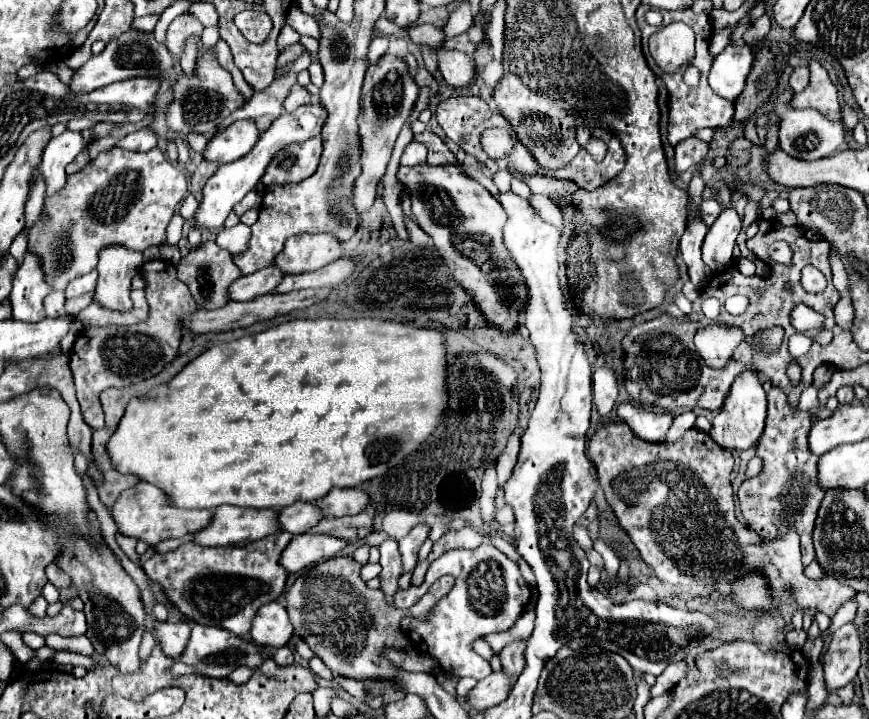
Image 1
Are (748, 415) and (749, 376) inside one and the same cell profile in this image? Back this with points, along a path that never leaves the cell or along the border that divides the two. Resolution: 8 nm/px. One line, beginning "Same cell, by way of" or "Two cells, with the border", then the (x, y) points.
Same cell, by way of (747, 398)

